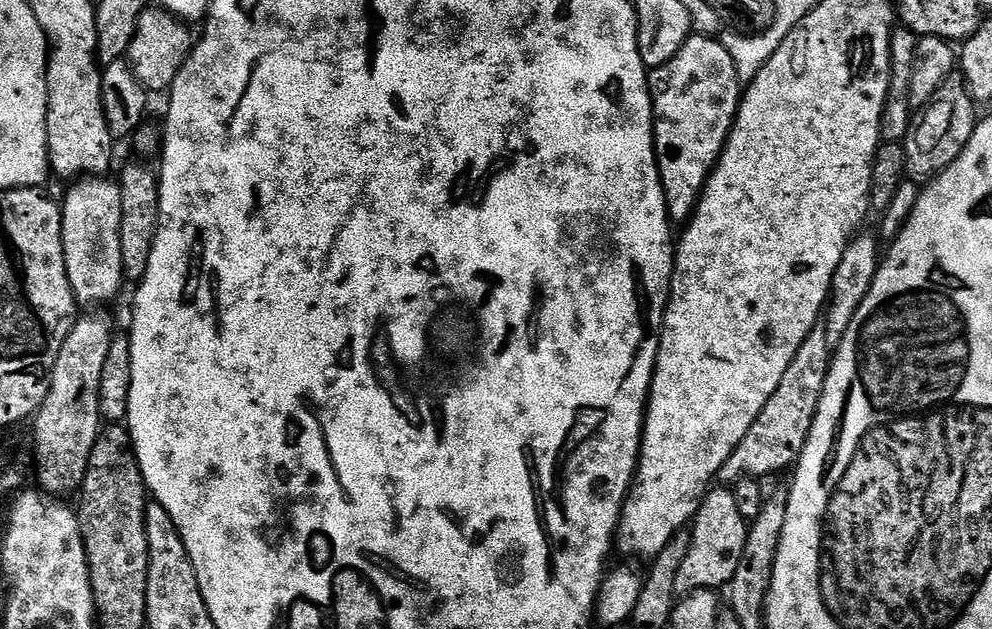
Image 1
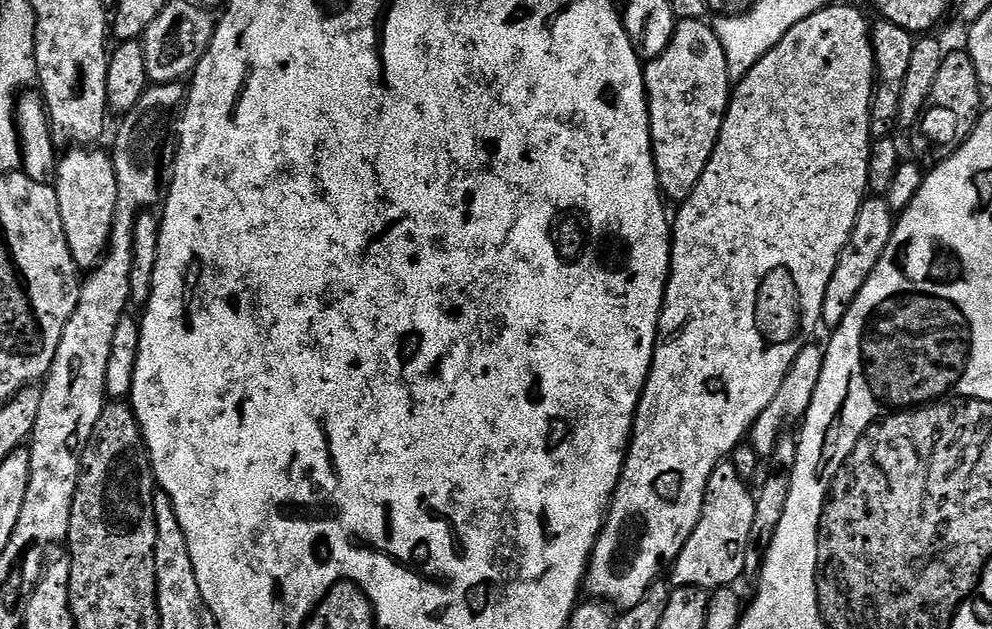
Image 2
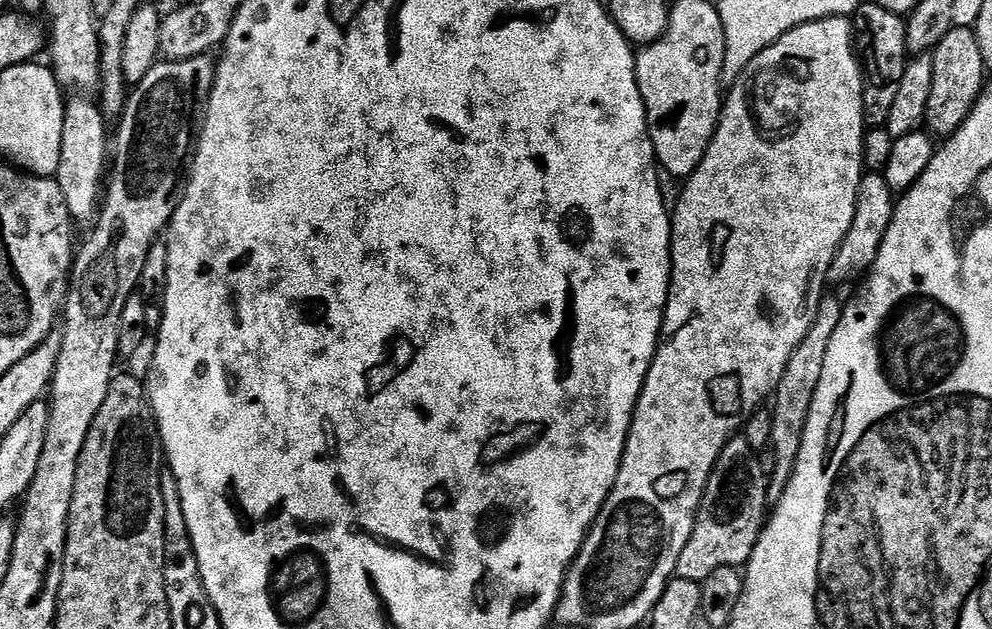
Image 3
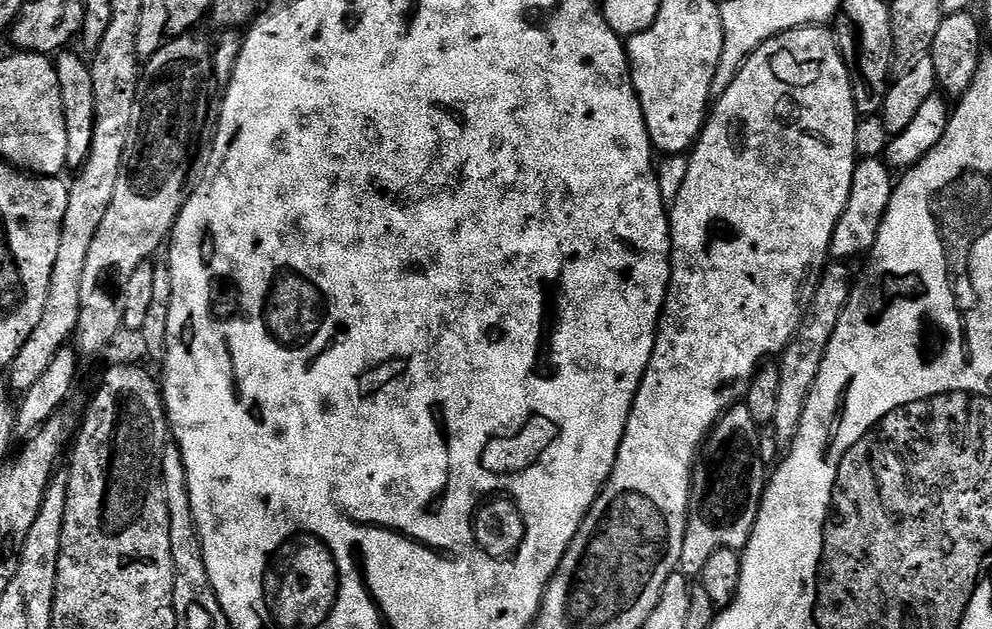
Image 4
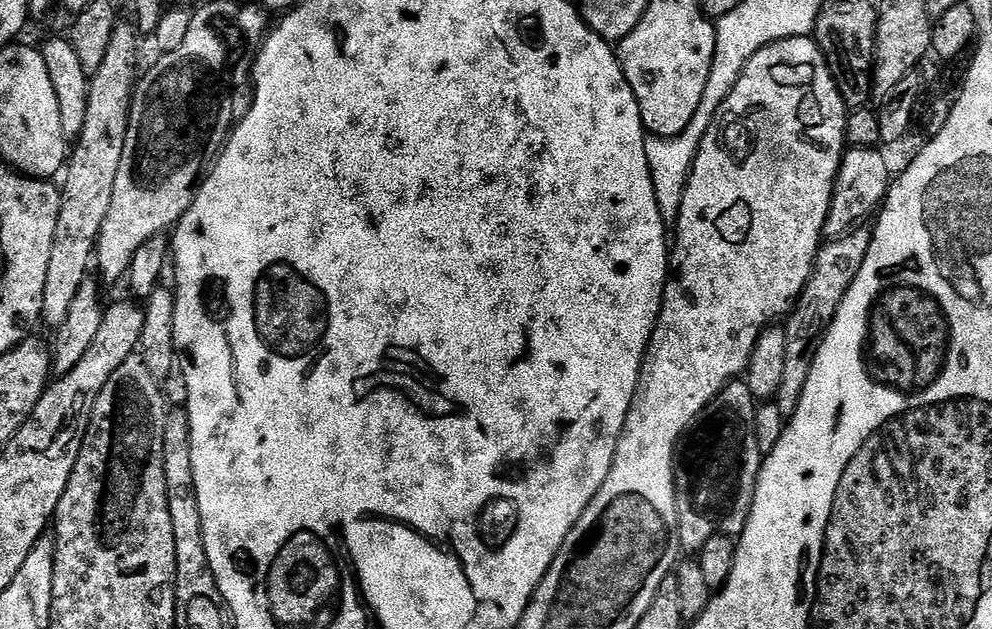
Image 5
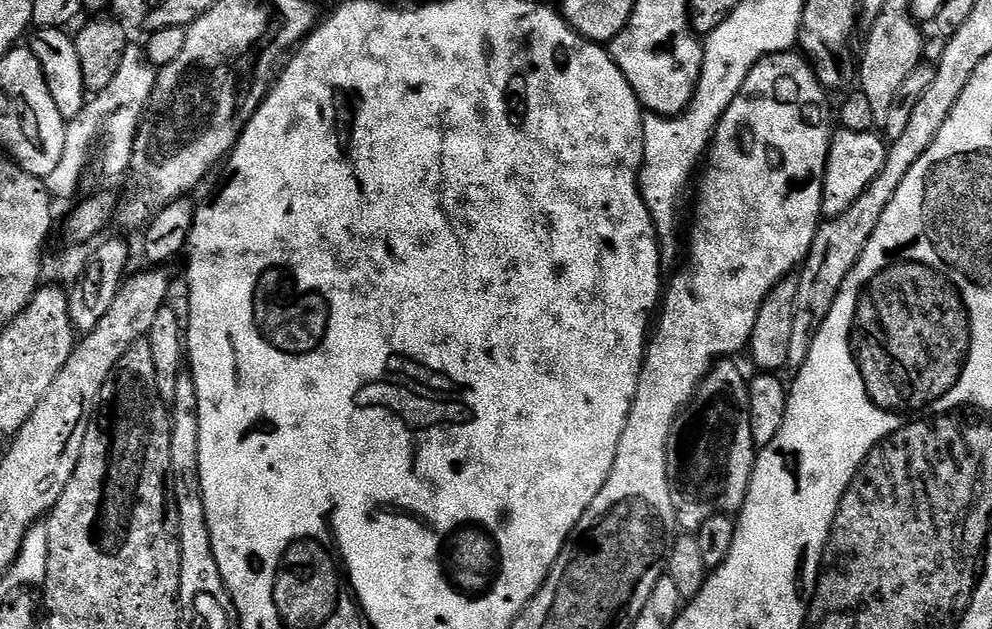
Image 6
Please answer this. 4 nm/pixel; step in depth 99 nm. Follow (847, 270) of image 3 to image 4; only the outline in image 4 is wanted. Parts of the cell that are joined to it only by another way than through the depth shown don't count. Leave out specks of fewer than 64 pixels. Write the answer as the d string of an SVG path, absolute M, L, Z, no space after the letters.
M860 160L854 170L854 182L850 182L850 198L846 202L846 210L838 218L838 226L834 226L834 234L828 247L829 257L836 262L852 262L855 256L867 257L878 238L878 230L886 218L886 210L890 206L894 172L879 160Z

